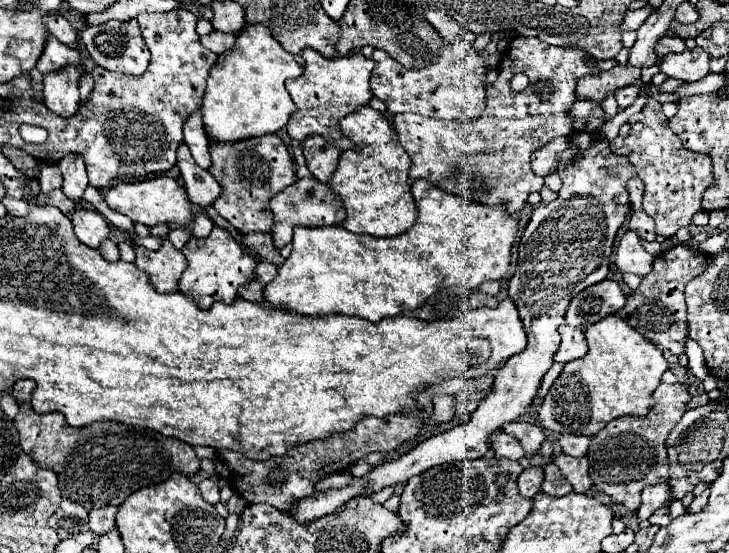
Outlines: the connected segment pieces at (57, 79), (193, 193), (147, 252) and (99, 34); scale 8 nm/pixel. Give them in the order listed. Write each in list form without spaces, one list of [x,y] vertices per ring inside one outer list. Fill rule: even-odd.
[[[66,65],[58,71],[44,75],[44,101],[48,109],[56,111],[60,117],[72,117],[80,107],[78,93],[80,69],[78,65]]]
[[[180,145],[178,149],[178,167],[184,177],[184,187],[188,191],[190,201],[202,209],[214,205],[216,197],[220,195],[220,185],[208,171],[200,169],[196,161],[192,161],[192,155],[186,145]]]
[[[162,237],[160,249],[144,249],[140,245],[134,245],[136,253],[136,265],[150,275],[152,285],[160,293],[172,293],[178,291],[180,275],[186,269],[186,257],[166,239]]]
[[[136,19],[122,21],[122,23],[108,21],[102,25],[90,25],[82,31],[80,39],[82,39],[88,55],[92,57],[92,61],[108,71],[118,71],[118,73],[126,73],[126,75],[140,75],[148,67],[150,53],[140,37],[140,27],[138,27]]]

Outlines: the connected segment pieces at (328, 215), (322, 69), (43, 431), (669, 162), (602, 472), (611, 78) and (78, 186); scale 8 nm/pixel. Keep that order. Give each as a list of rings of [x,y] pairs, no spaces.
[[[314,177],[298,179],[290,189],[280,191],[272,201],[270,209],[274,215],[274,225],[272,225],[272,241],[276,249],[282,249],[286,243],[292,241],[292,231],[294,227],[324,227],[324,225],[340,225],[346,217],[344,205],[340,203],[338,197],[332,195],[330,187]]]
[[[306,47],[302,51],[302,57],[306,61],[304,73],[296,79],[286,81],[286,89],[298,107],[294,111],[294,115],[290,115],[290,121],[286,125],[288,135],[296,141],[304,141],[308,135],[318,133],[328,143],[342,149],[342,131],[338,127],[338,121],[342,117],[354,113],[358,107],[368,105],[368,101],[372,99],[372,91],[370,91],[368,81],[370,81],[370,73],[374,69],[374,63],[360,53],[354,53],[348,57],[326,59],[310,47]]]
[[[20,379],[12,387],[12,395],[18,401],[14,427],[20,433],[20,447],[38,467],[52,469],[58,475],[60,489],[66,499],[80,503],[88,511],[94,507],[122,505],[130,493],[162,483],[172,473],[184,473],[192,477],[200,471],[198,455],[180,439],[170,439],[150,429],[130,427],[114,421],[102,421],[74,429],[60,413],[38,415],[30,407],[32,387],[34,381],[28,379]]]
[[[652,99],[646,103],[628,123],[632,129],[624,139],[624,147],[630,149],[628,161],[644,183],[642,209],[656,221],[656,235],[672,237],[680,227],[688,227],[692,215],[702,209],[702,195],[712,183],[712,165],[708,157],[684,147],[682,139],[670,129],[668,117],[662,113],[658,101]]]
[[[662,383],[654,393],[656,407],[650,409],[644,417],[620,417],[606,425],[596,437],[590,439],[590,477],[592,483],[606,495],[610,495],[616,503],[624,505],[628,511],[638,511],[640,493],[648,485],[666,483],[668,475],[668,455],[666,455],[666,437],[682,419],[688,409],[688,401],[692,395],[680,383],[666,385]]]
[[[616,65],[616,69],[602,71],[598,75],[582,77],[576,85],[576,99],[586,99],[592,103],[602,103],[608,93],[632,85],[640,79],[640,69],[632,69],[626,65]]]
[[[64,157],[64,161],[58,163],[62,177],[64,177],[64,195],[74,201],[80,203],[82,201],[82,193],[88,187],[88,175],[86,175],[86,165],[82,161],[82,157]]]

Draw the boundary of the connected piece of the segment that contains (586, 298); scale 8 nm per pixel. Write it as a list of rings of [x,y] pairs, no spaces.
[[[600,281],[584,291],[580,291],[566,311],[566,323],[572,327],[586,327],[598,323],[606,315],[620,311],[626,297],[616,281]]]

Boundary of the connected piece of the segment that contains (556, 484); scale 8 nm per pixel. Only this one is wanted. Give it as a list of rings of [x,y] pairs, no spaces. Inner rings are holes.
[[[548,463],[544,467],[544,483],[542,483],[542,491],[548,493],[548,495],[556,495],[556,497],[562,497],[562,495],[568,495],[572,491],[572,485],[566,481],[566,477],[560,473],[560,469],[552,463]]]

